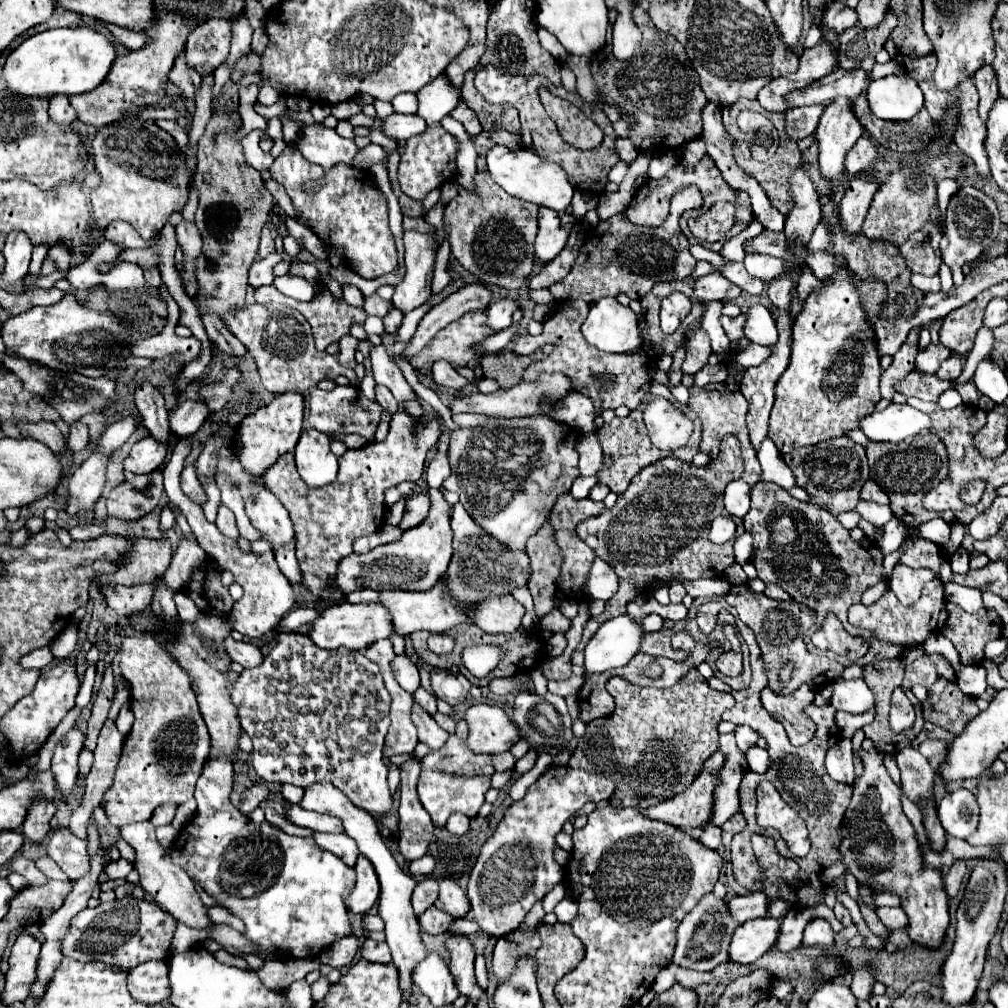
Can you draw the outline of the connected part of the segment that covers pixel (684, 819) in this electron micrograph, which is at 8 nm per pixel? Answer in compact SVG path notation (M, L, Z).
M702 770L698 778L686 788L686 792L650 808L638 808L638 812L652 820L662 820L680 830L702 828L710 822L712 794L720 784L720 772Z

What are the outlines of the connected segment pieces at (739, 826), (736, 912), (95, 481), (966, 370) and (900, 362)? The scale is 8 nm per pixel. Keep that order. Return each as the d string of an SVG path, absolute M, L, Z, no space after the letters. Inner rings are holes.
M736 814L736 816L732 816L730 820L724 822L724 826L722 826L722 844L726 848L726 855L728 857L730 855L730 844L734 834L742 832L744 828L746 828L746 820L744 820L742 814Z
M750 892L746 896L734 896L728 898L728 908L734 920L748 922L754 918L762 918L768 912L768 898L764 892Z
M94 452L70 478L68 494L68 514L88 514L96 500L100 498L106 482L106 462L108 456Z
M980 328L978 336L976 336L976 342L974 342L974 348L970 350L970 354L966 358L966 364L963 366L962 374L960 374L960 378L956 382L968 382L973 377L978 362L984 356L990 354L990 348L992 348L992 332L986 330L986 328Z
M922 324L916 326L910 334L908 334L908 340L902 344L902 348L892 356L892 364L882 372L880 376L880 392L884 398L892 398L894 396L894 384L898 380L902 380L912 368L914 368L914 358L918 354L918 338L920 338L920 330L922 330Z

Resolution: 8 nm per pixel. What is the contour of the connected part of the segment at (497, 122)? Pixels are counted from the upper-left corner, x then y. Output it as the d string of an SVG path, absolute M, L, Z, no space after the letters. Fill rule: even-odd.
M468 70L464 74L464 86L462 86L462 100L466 102L466 106L470 110L476 112L476 116L480 118L480 122L484 124L484 130L494 130L494 128L506 128L512 134L520 134L520 120L518 120L518 112L514 108L502 108L502 106L494 106L490 102L486 102L478 90L472 84L474 74L472 70Z

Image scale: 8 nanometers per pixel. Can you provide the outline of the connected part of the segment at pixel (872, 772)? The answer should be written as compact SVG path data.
M860 748L858 756L862 760L864 772L860 774L858 782L854 782L852 802L840 828L842 862L822 870L822 882L828 886L842 872L850 872L858 882L870 884L878 892L896 892L902 898L902 908L910 920L910 940L928 950L938 950L950 924L942 872L928 870L922 864L922 850L914 838L914 828L902 812L900 788L890 780L886 772L885 754L876 748L868 752Z

